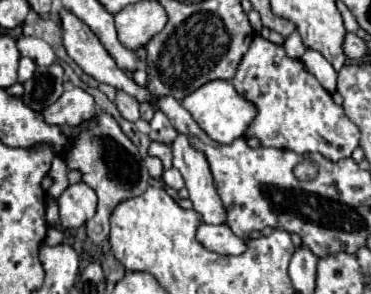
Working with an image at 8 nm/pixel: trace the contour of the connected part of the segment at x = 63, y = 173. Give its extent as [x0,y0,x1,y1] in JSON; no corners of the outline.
[47,158,69,200]

